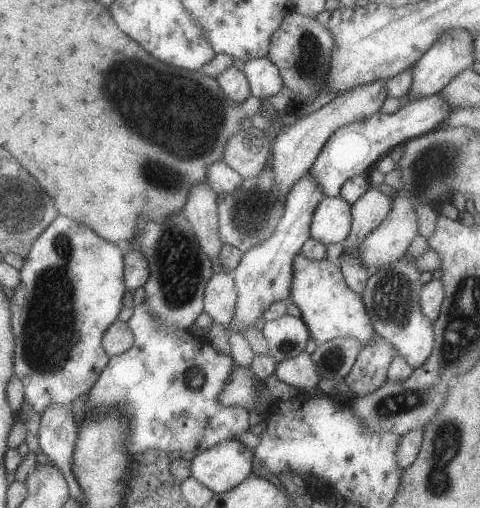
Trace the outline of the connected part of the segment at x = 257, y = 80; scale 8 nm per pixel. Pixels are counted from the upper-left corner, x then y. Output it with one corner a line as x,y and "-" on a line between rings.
268,56
246,61
242,72
248,81
250,95
257,99
271,97
283,87
278,69
269,61

